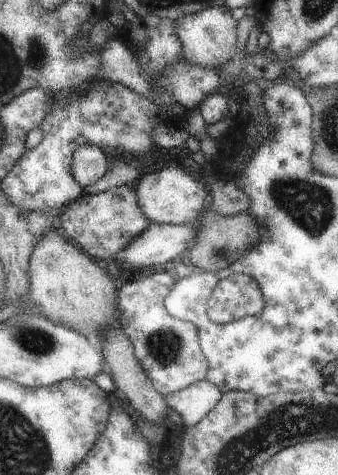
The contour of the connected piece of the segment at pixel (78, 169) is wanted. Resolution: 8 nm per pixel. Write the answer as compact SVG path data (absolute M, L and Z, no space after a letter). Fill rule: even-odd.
M79 145L71 155L71 177L79 187L86 188L105 175L109 158L99 147Z

